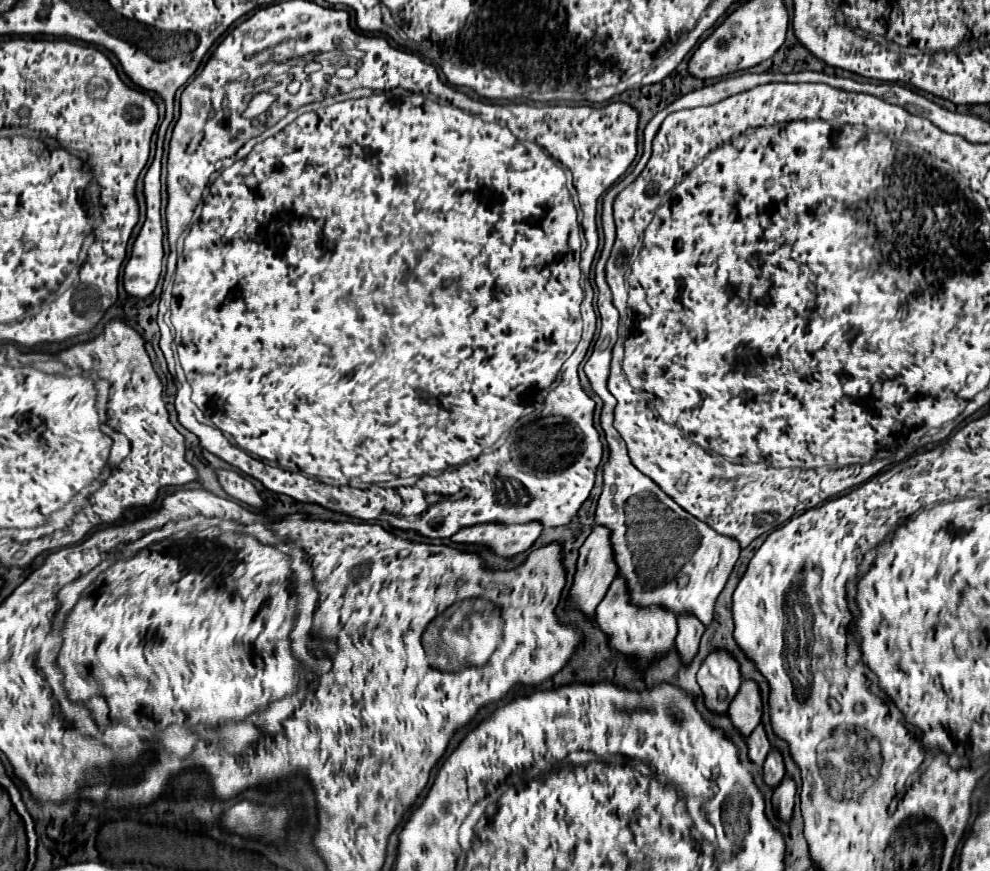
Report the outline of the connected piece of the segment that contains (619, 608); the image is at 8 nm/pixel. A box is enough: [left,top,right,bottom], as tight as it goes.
[597,576,677,668]

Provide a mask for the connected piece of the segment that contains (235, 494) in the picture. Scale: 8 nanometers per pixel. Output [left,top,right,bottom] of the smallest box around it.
[215,468,265,508]

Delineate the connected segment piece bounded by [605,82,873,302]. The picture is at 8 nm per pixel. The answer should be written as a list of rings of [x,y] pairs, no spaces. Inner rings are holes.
[[[771,82],[747,90],[737,96],[729,96],[719,104],[705,108],[679,110],[669,114],[659,132],[653,138],[653,154],[647,162],[645,170],[639,174],[635,182],[631,182],[621,194],[627,198],[627,210],[631,210],[631,226],[635,226],[635,238],[627,238],[627,250],[619,254],[619,250],[611,250],[605,270],[611,270],[611,292],[613,302],[623,302],[623,286],[627,274],[623,274],[623,266],[631,266],[631,258],[636,258],[643,242],[647,222],[651,222],[651,214],[661,206],[663,198],[715,150],[715,146],[723,146],[723,142],[731,142],[731,138],[743,138],[743,134],[755,134],[755,130],[767,130],[767,126],[783,126],[783,122],[831,122],[831,124],[847,124],[847,126],[869,126],[871,108],[865,108],[865,94],[837,90],[827,84],[787,84],[787,82]],[[615,278],[623,278],[623,286],[615,286]]]

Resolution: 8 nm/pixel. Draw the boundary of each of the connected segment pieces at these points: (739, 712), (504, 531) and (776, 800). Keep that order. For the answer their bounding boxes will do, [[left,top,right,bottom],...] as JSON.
[[729,680,763,736],[451,522,541,556],[773,776,797,822]]

